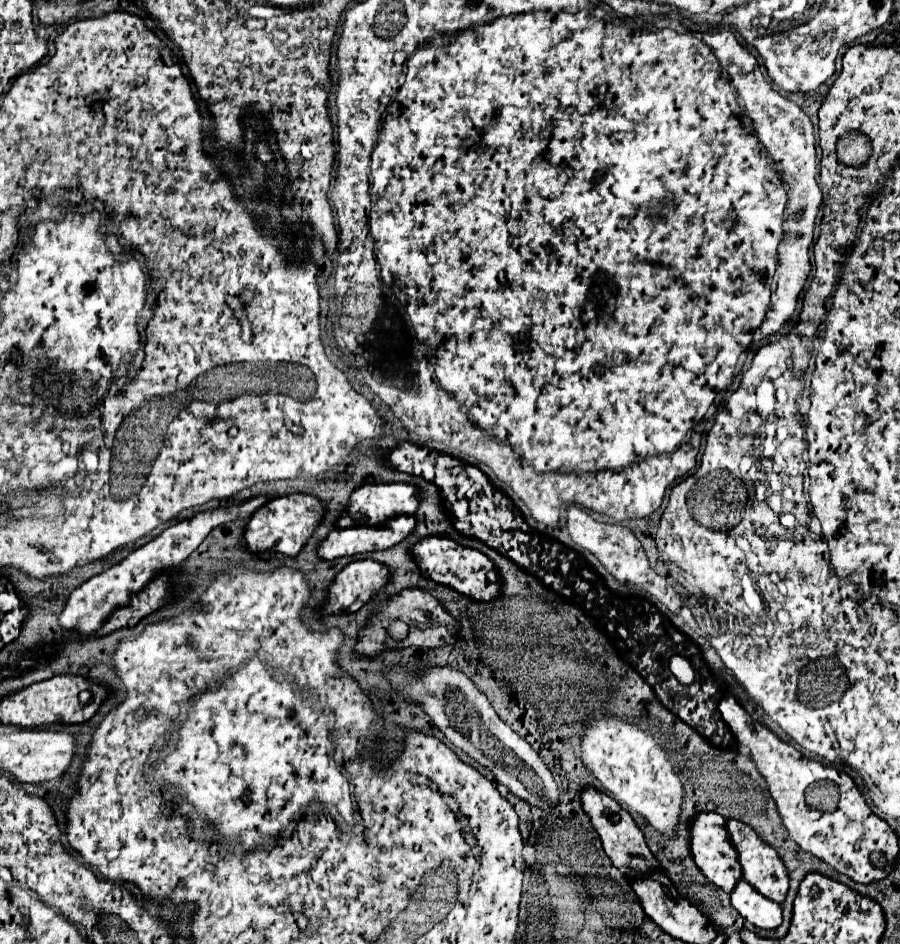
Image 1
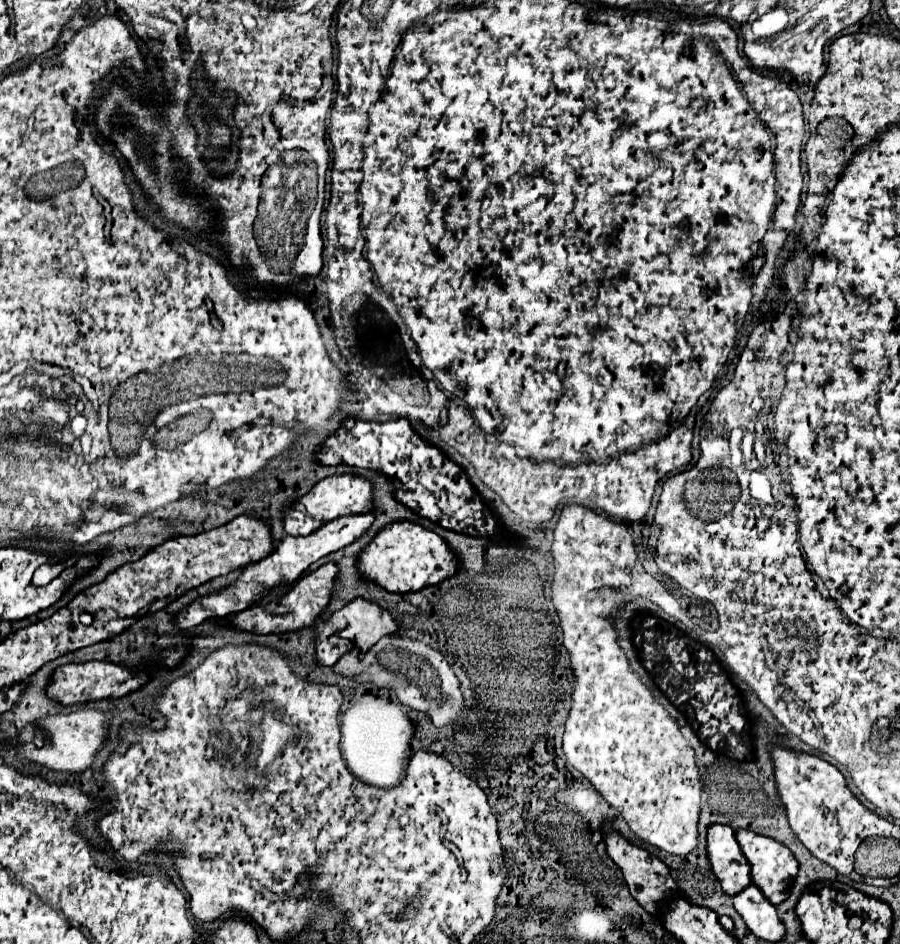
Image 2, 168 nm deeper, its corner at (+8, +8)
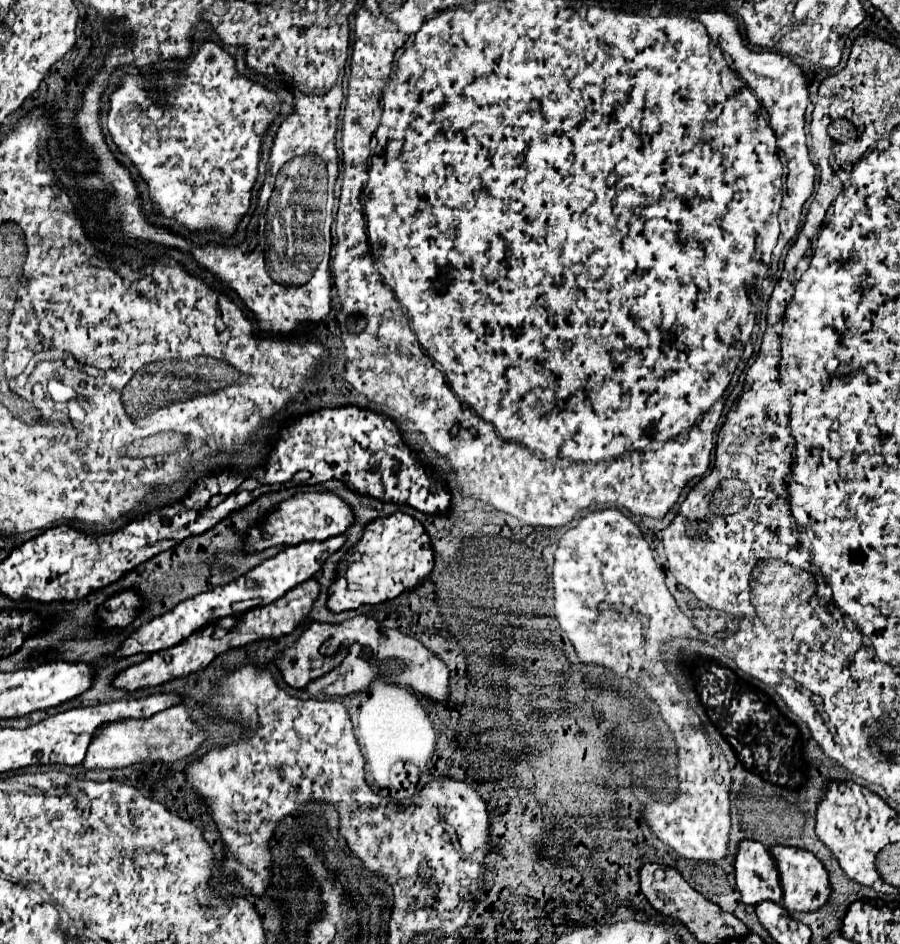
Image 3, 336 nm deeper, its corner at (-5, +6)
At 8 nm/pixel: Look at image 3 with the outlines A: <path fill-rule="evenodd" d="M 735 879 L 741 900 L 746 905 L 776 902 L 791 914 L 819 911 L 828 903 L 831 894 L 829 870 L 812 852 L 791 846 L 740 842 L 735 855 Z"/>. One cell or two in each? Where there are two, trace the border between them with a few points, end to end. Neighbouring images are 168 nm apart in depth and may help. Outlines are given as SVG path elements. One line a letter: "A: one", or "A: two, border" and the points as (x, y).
A: two, border (769, 846), (769, 852), (776, 864), (780, 879), (781, 902)

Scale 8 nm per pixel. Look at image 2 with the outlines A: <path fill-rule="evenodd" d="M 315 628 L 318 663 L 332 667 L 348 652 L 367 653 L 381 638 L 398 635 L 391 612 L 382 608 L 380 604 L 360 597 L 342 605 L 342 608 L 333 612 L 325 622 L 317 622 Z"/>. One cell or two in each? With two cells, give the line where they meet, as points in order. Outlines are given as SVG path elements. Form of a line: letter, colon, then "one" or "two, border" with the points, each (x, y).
A: one

